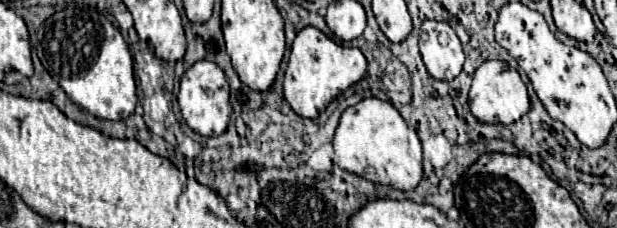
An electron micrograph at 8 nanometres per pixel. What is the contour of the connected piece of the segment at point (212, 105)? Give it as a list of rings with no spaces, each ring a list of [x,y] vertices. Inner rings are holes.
[[[200,60],[194,66],[190,66],[190,70],[182,76],[182,82],[180,82],[178,104],[180,104],[182,118],[196,134],[206,138],[220,136],[226,130],[230,112],[232,112],[232,106],[228,102],[228,82],[222,68],[208,60]]]

